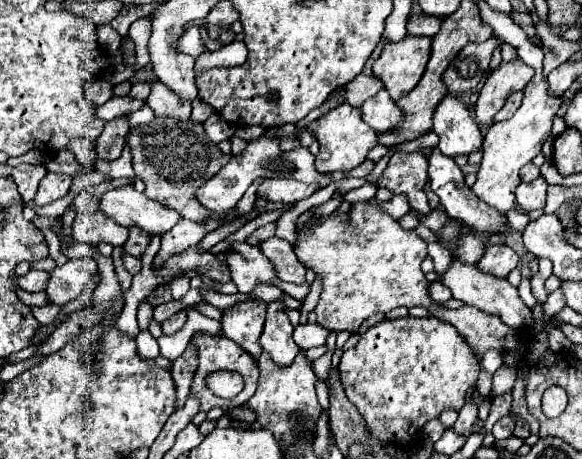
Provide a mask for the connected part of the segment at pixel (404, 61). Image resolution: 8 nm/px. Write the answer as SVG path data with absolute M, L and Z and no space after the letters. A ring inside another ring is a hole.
M404 37L402 41L398 41L394 45L384 45L382 55L374 63L374 75L384 81L386 89L394 101L408 95L422 79L426 63L430 61L430 45L432 45L430 37Z

